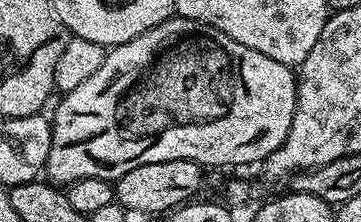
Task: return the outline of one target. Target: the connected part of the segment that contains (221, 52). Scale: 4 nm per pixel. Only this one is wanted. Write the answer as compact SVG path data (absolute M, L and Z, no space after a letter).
M170 16L165 22L137 34L124 44L114 45L108 51L105 62L101 62L101 67L94 74L89 74L81 86L77 86L72 92L66 93L62 97L63 101L55 108L55 116L51 120L51 145L49 146L49 156L45 176L50 183L56 186L69 186L81 178L101 178L102 180L117 181L129 170L137 166L145 166L149 162L173 162L174 160L192 160L200 166L211 168L223 168L226 164L255 164L267 159L281 142L289 134L289 126L293 122L295 113L295 90L297 87L297 76L288 65L277 62L273 58L265 58L257 50L249 50L241 42L233 42L229 34L221 34L208 24L193 22L184 16Z

